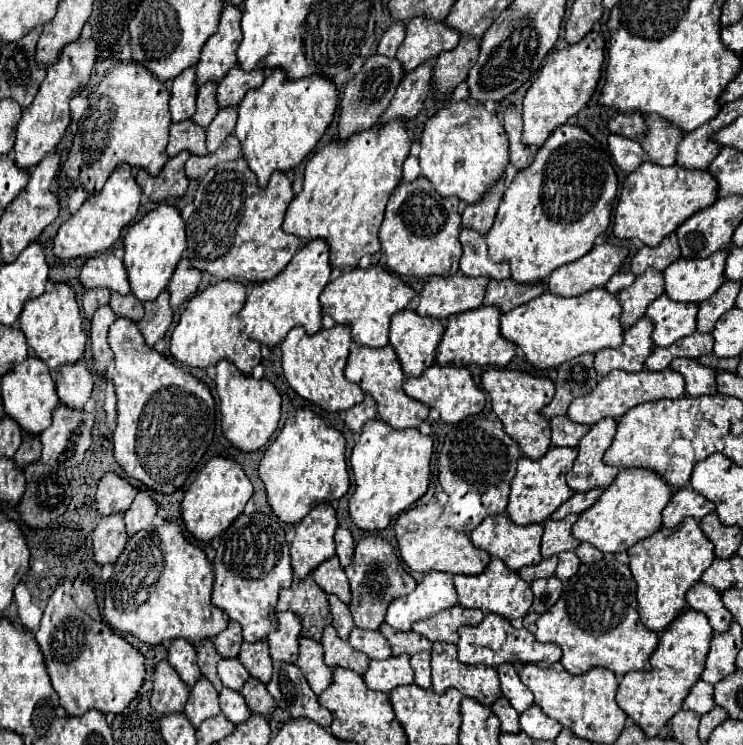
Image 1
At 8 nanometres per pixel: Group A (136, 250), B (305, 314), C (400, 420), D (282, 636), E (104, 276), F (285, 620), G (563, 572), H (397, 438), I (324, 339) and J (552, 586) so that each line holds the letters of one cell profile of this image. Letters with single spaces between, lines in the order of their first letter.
A
B
C
D F
E
G
H
I
J

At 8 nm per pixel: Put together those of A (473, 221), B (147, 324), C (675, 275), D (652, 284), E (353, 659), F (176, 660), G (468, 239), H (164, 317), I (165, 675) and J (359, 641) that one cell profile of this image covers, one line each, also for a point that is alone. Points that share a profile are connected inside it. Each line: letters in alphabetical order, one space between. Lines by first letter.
A
B H
C
D
E
F
G
I
J

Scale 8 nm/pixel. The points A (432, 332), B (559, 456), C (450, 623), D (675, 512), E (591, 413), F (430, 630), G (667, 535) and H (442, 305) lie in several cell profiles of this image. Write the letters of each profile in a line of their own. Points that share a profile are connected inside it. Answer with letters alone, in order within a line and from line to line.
A
B
C F
D
E
G
H

